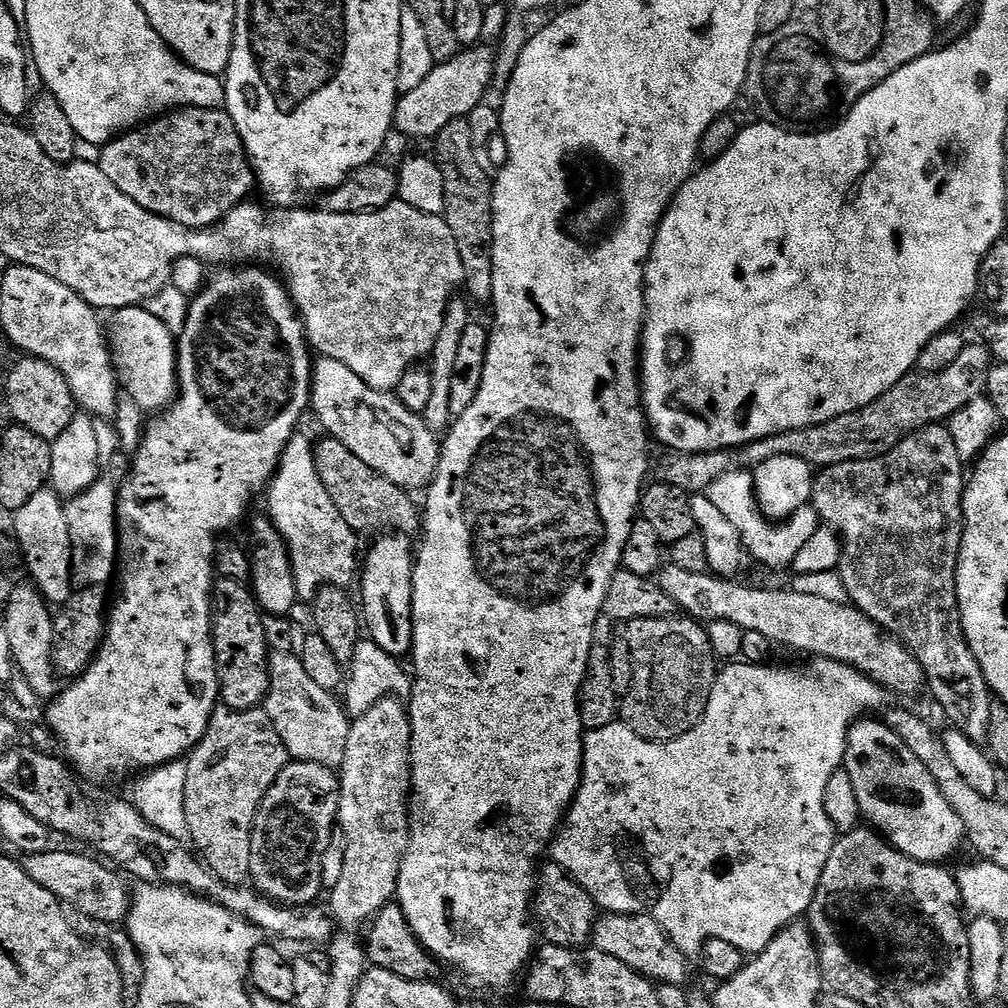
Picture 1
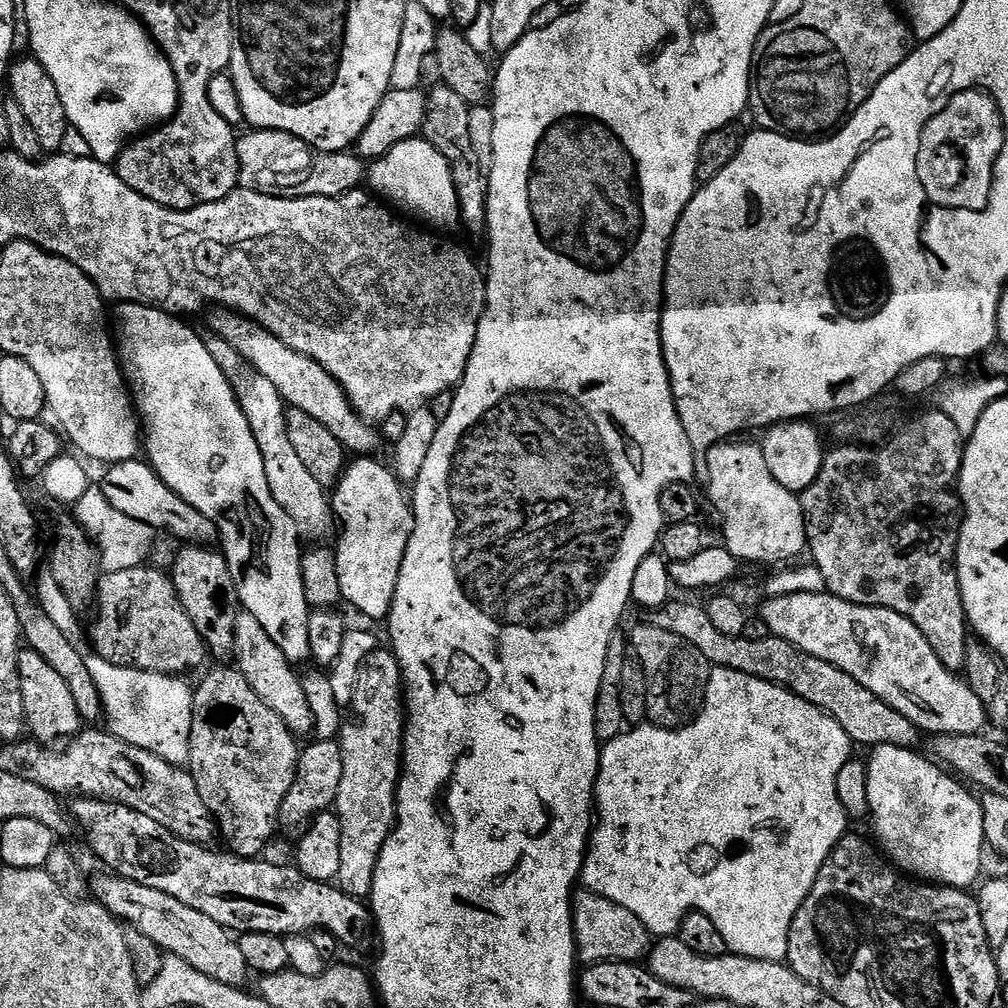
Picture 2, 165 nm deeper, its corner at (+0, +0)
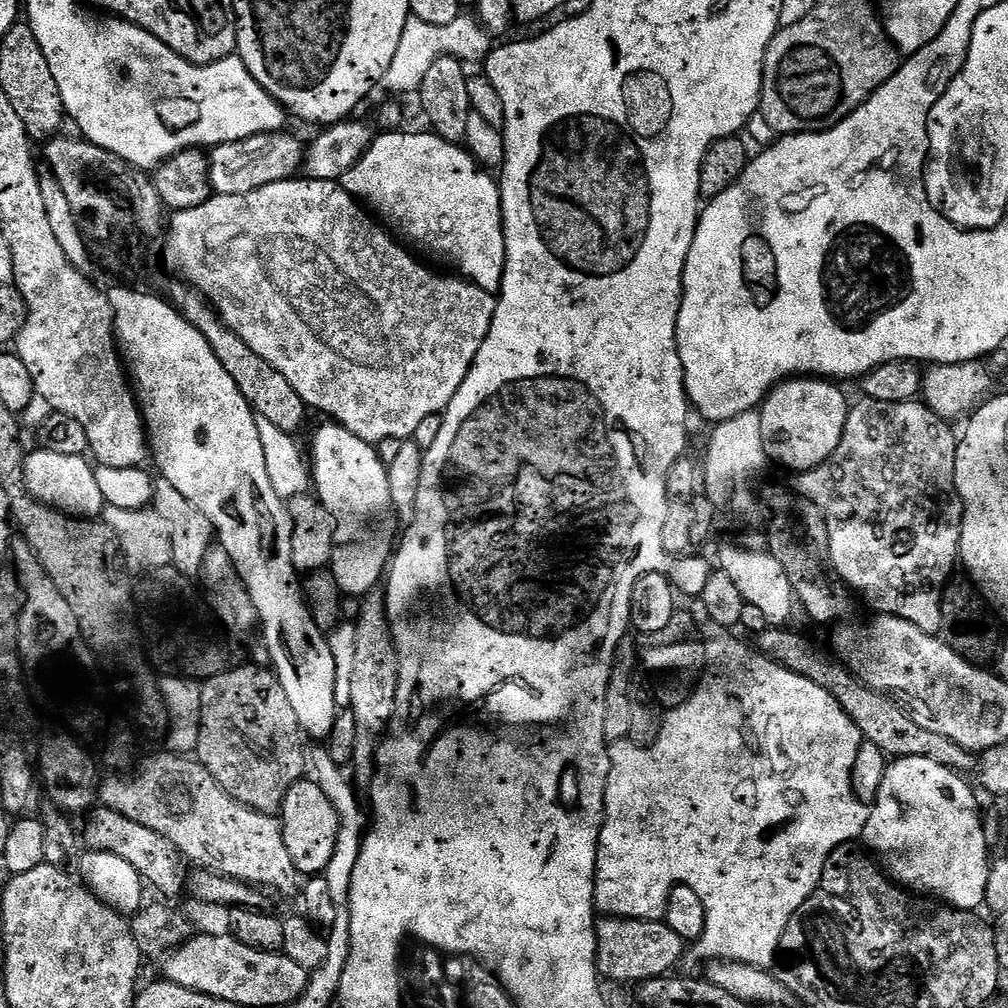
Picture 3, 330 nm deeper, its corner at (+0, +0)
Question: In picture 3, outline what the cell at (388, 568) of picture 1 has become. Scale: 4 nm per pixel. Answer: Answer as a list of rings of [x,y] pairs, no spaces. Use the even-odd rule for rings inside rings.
[[[324,422],[324,425],[312,436],[310,471],[315,495],[322,502],[322,506],[326,506],[336,526],[336,549],[332,552],[330,570],[345,597],[363,598],[379,585],[376,584],[379,580],[381,583],[385,579],[394,555],[392,528],[388,525],[388,516],[390,520],[393,515],[388,469],[380,461],[380,455],[373,445],[350,434],[350,430],[346,430],[341,424]]]

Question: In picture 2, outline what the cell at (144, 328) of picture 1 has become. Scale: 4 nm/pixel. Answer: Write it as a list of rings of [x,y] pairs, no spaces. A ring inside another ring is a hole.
[[[120,302],[115,305],[115,308],[116,316],[114,312],[114,320],[115,323],[116,320],[120,323],[118,359],[124,373],[124,379],[128,381],[129,389],[134,397],[136,411],[142,421],[142,448],[145,453],[148,451],[148,456],[146,455],[147,463],[152,465],[153,470],[162,478],[162,482],[166,482],[166,486],[170,486],[170,490],[174,490],[174,494],[178,494],[186,502],[190,502],[190,506],[194,506],[194,510],[198,510],[198,514],[206,514],[206,518],[210,518],[210,522],[216,524],[216,529],[220,532],[218,544],[230,566],[230,578],[234,578],[236,597],[240,600],[241,609],[254,614],[254,618],[258,618],[262,630],[266,630],[266,634],[270,634],[270,638],[274,638],[274,646],[278,646],[278,650],[282,650],[282,654],[286,654],[286,658],[291,660],[293,665],[300,666],[303,660],[307,661],[310,657],[310,634],[306,634],[306,622],[310,609],[306,602],[306,590],[302,586],[302,566],[300,565],[302,537],[299,526],[293,518],[290,518],[289,514],[286,514],[286,511],[283,510],[270,492],[270,485],[266,480],[266,465],[262,460],[257,439],[254,438],[250,422],[247,420],[246,414],[243,413],[230,382],[227,381],[226,375],[222,374],[218,363],[214,362],[214,358],[210,356],[204,345],[203,335],[200,332],[196,333],[192,328],[187,328],[180,321],[183,319],[161,312],[160,309],[146,304]]]

